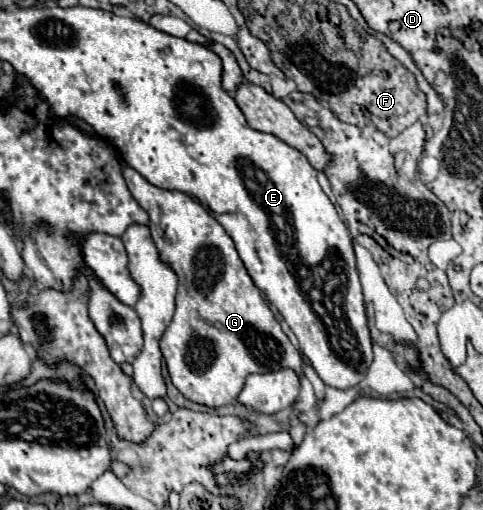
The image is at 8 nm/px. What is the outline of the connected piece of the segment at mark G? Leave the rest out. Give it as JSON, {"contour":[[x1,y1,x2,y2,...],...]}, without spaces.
{"contour":[[124,164,122,168,124,180,134,196,134,200,148,212,150,216,150,234,158,248,160,260,166,262,174,274,178,276,178,292,176,292,176,312,160,338,160,352,164,356,168,376,172,384,190,400,220,408,238,398,244,388,244,380,248,374,272,372,280,368,292,368,296,374,302,370,302,358,298,348,288,340,282,332,280,322,274,318,272,308,262,298,260,290,250,280,232,238,224,232,224,228,210,216,210,212,196,202,192,196,178,190,162,190,142,178,134,168]]}

